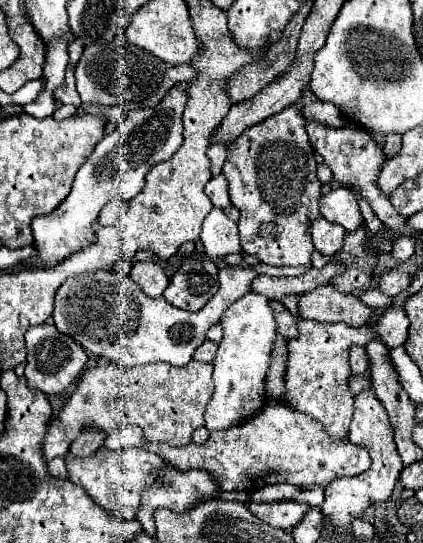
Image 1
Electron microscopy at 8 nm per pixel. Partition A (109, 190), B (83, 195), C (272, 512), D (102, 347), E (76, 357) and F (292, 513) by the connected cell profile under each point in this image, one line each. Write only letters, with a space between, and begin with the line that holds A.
A B
C F
D
E

